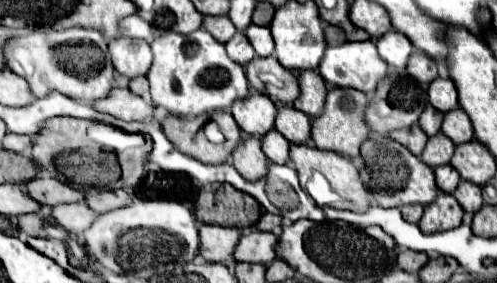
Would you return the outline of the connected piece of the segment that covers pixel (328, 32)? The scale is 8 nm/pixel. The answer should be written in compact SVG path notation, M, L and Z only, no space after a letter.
M323 21L323 31L325 31L325 41L327 45L341 45L345 41L345 33L333 25L329 25L327 21Z

